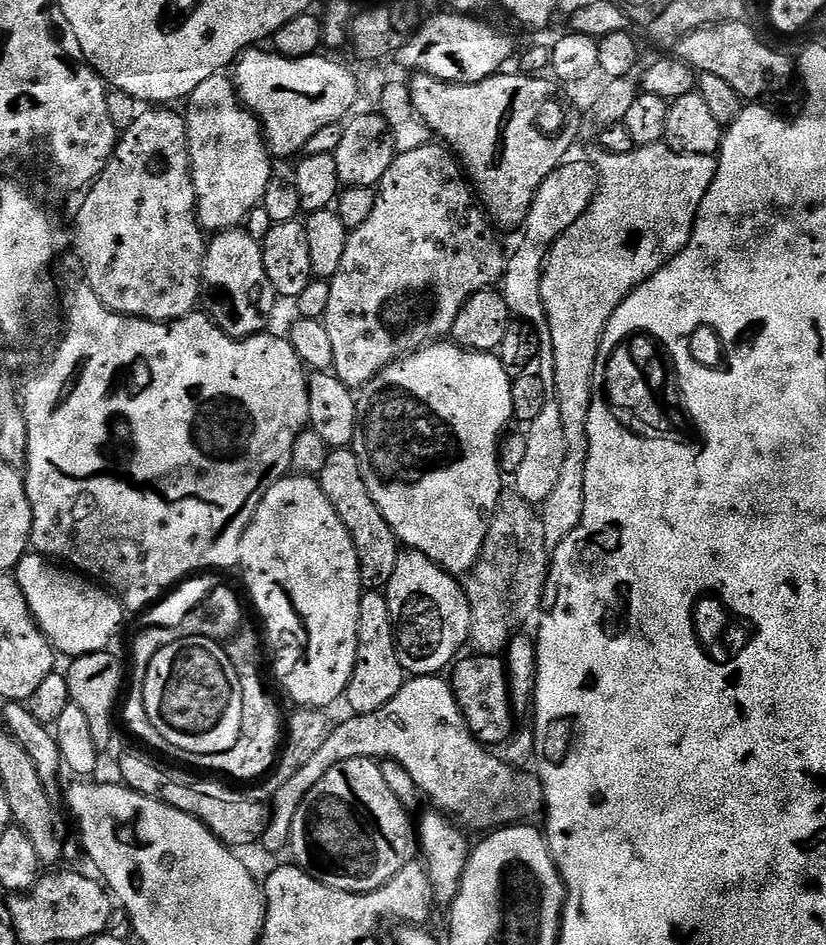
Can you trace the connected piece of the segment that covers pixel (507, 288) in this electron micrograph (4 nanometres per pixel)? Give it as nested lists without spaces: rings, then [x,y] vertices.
[[[571,160],[555,168],[546,178],[546,182],[542,182],[522,228],[524,237],[521,238],[516,253],[513,256],[511,253],[504,265],[502,295],[506,306],[515,319],[525,320],[537,330],[547,329],[548,326],[546,310],[542,306],[542,274],[548,252],[557,238],[570,230],[570,226],[574,226],[574,222],[582,218],[582,214],[586,214],[596,191],[600,189],[600,175],[596,173],[595,163]]]

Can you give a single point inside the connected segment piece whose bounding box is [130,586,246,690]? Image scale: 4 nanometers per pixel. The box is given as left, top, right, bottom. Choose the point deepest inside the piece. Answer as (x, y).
(218, 617)

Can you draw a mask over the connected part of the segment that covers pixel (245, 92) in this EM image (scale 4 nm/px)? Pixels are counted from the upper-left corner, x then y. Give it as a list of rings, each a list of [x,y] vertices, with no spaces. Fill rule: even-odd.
[[[249,50],[236,61],[234,83],[237,93],[244,101],[244,107],[256,113],[273,157],[299,157],[322,126],[341,123],[353,111],[351,108],[357,106],[360,80],[357,73],[325,54],[286,58],[275,50],[260,51],[264,50]]]

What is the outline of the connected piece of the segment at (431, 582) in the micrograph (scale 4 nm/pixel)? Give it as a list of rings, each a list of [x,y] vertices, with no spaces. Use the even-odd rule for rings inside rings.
[[[404,550],[398,566],[394,566],[394,578],[390,578],[386,595],[392,627],[396,630],[396,657],[405,673],[412,676],[443,673],[443,668],[447,669],[461,655],[460,647],[469,643],[472,611],[465,585],[426,558],[426,554]]]

